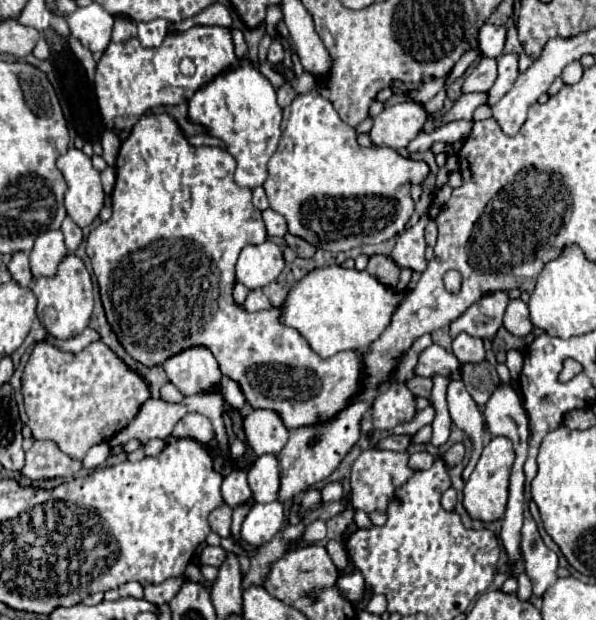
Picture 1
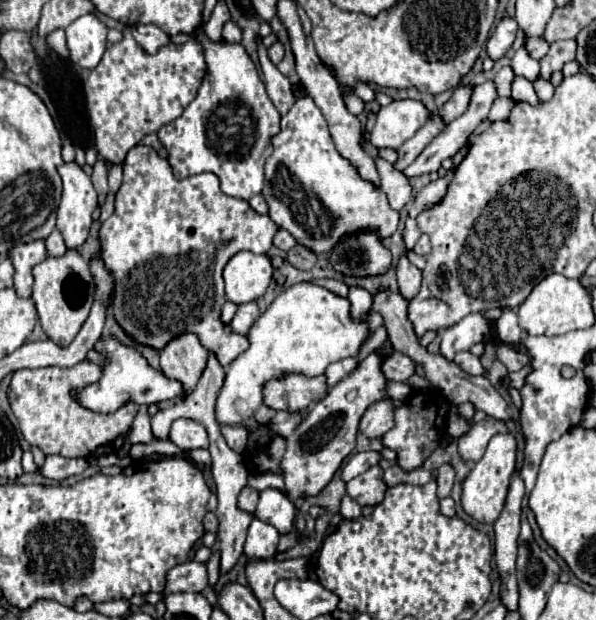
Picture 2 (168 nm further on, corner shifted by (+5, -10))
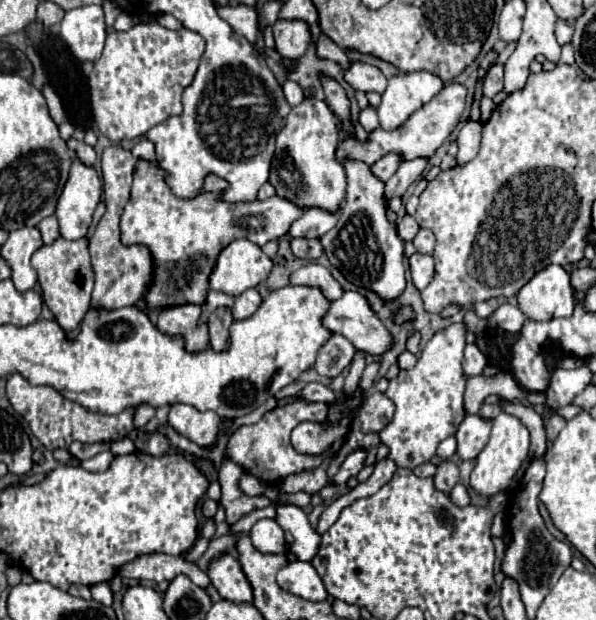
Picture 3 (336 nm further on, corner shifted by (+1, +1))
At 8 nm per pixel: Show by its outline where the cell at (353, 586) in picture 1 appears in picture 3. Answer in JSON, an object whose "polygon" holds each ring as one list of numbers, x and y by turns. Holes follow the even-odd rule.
{"polygon":[[294,560,290,564,286,564,278,576,276,576,278,584,290,592,290,594,296,594,304,600,310,600,310,602,322,602,328,598,328,592,318,576,318,572,314,570,314,566,310,562,300,562,300,560]]}

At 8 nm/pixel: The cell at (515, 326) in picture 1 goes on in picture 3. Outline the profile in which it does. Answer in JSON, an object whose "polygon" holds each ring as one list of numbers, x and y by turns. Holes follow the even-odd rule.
{"polygon":[[508,302,500,304,494,310,494,314,490,316,490,324,498,326,498,328,502,328,506,332,520,332,524,322,526,322,526,316,522,314,522,310,518,306,514,306,514,304,508,304]]}

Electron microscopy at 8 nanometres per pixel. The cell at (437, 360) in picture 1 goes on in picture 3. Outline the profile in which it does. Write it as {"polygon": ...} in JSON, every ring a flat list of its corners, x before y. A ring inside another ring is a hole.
{"polygon":[[344,292,342,298,334,300,332,306,330,306,330,312,324,316,322,324,328,330,332,330,334,334,342,334,344,338,348,338,354,344,354,348,364,350,366,354,382,356,384,352,388,352,392,348,392,334,390,334,390,330,380,322,376,312,370,308,366,296,362,296,360,292]]}

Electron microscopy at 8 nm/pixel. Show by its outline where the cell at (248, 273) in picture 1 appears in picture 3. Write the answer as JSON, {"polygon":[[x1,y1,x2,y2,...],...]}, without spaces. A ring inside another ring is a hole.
{"polygon":[[234,240,230,242,218,256,218,264,210,276,210,290,218,290,218,292,226,292,230,296,238,296,248,288,256,288,258,284,262,284,268,274,272,270,272,260,262,252,260,246,256,246,250,240]]}

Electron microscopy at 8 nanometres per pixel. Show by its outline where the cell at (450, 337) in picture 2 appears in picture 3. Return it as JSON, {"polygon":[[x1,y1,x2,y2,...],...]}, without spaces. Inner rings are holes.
{"polygon":[[450,324,448,328,436,332,432,340,422,350,418,364,412,370,400,370,400,374,390,380,386,396,396,404,396,414,392,422,380,432,382,444,390,448,390,458,400,468,414,470,416,466,430,462,438,444,456,434,458,424,464,420,464,388,466,376,462,372,462,348,466,346,466,324]]}

